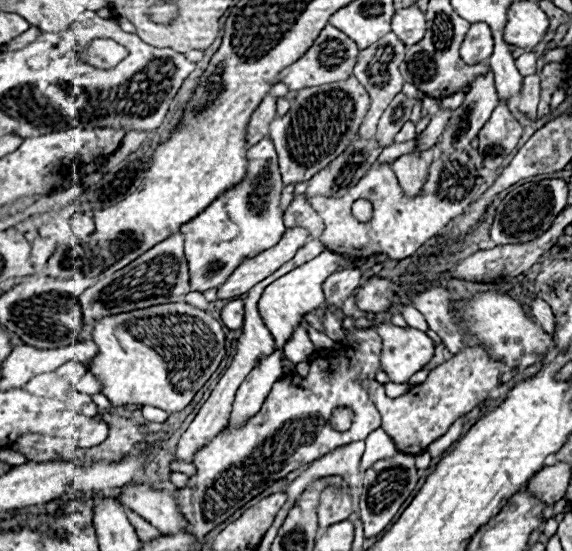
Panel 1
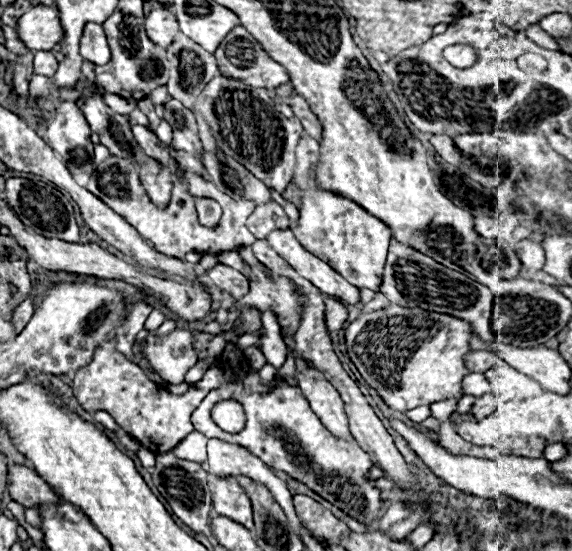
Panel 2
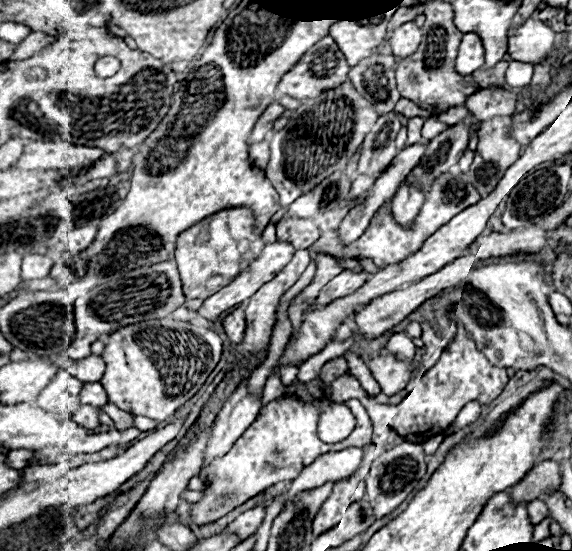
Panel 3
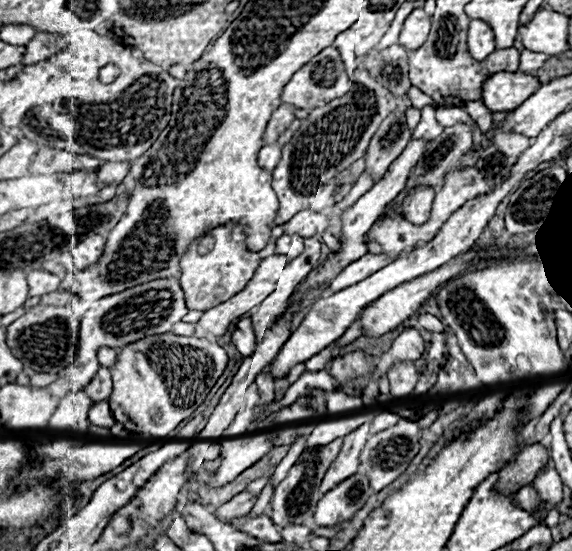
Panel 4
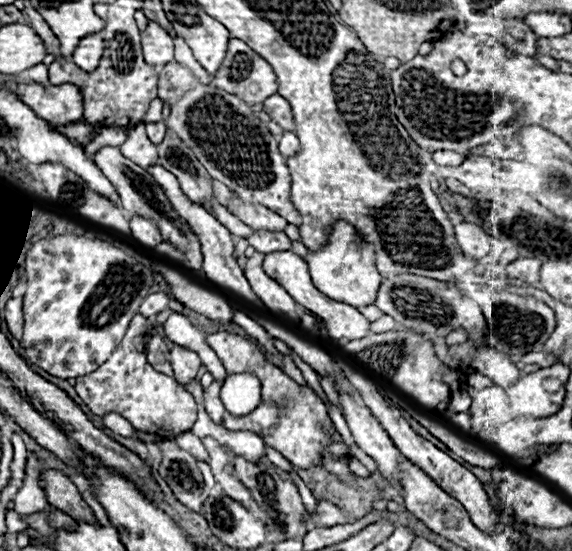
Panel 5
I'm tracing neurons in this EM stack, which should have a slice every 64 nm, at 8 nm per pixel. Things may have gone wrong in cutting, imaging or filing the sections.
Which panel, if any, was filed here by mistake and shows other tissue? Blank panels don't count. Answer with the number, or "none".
none

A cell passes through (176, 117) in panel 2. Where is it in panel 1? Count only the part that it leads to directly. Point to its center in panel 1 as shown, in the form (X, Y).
(399, 112)

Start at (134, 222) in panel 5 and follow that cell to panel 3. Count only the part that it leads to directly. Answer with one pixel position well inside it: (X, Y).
(409, 200)

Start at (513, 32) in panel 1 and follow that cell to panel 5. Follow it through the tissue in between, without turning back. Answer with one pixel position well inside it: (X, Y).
(15, 48)

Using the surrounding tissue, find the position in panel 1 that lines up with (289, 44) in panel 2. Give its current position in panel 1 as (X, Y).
(282, 44)

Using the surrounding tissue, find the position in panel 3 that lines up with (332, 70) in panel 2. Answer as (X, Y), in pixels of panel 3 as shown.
(233, 80)

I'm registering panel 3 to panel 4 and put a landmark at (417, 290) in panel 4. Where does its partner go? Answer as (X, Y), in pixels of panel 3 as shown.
(406, 299)

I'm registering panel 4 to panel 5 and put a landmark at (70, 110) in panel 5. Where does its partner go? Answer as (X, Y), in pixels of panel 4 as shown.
(498, 94)

